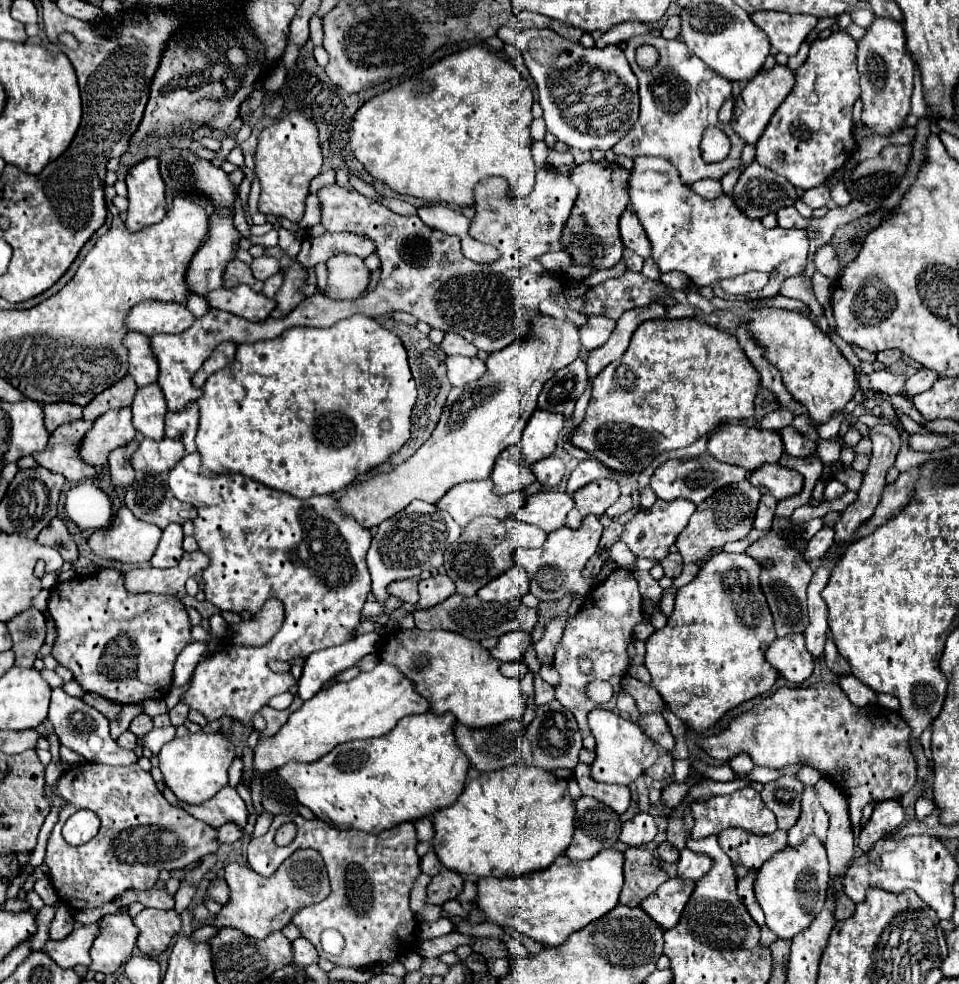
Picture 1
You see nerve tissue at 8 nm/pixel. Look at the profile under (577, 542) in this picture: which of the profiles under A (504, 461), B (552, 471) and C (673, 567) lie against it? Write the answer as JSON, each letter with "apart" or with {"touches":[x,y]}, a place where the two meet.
{"A":"apart","B":"apart","C":"apart"}

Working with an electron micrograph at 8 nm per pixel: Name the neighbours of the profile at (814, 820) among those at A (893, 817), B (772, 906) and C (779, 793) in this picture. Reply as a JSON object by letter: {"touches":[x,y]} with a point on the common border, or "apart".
{"A":"apart","B":{"touches":[805,840]},"C":{"touches":[800,809]}}

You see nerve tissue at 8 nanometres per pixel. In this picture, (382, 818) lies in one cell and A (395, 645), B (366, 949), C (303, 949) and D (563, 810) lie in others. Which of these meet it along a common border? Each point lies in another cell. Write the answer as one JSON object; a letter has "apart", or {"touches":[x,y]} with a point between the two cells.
{"A":{"touches":[443,714]},"B":{"touches":[360,829]},"C":"apart","D":{"touches":[453,802]}}

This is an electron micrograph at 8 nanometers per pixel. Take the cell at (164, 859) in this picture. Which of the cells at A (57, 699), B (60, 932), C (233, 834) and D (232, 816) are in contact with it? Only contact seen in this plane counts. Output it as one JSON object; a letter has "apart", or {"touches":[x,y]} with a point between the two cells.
{"A":{"touches":[111,765]},"B":{"touches":[67,906]},"C":{"touches":[216,837]},"D":{"touches":[199,819]}}

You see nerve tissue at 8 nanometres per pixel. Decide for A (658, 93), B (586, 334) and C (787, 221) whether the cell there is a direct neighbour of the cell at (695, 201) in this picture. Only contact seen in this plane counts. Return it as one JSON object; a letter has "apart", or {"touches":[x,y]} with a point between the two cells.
{"A":{"touches":[668,162]},"B":"apart","C":{"touches":[790,228]}}

